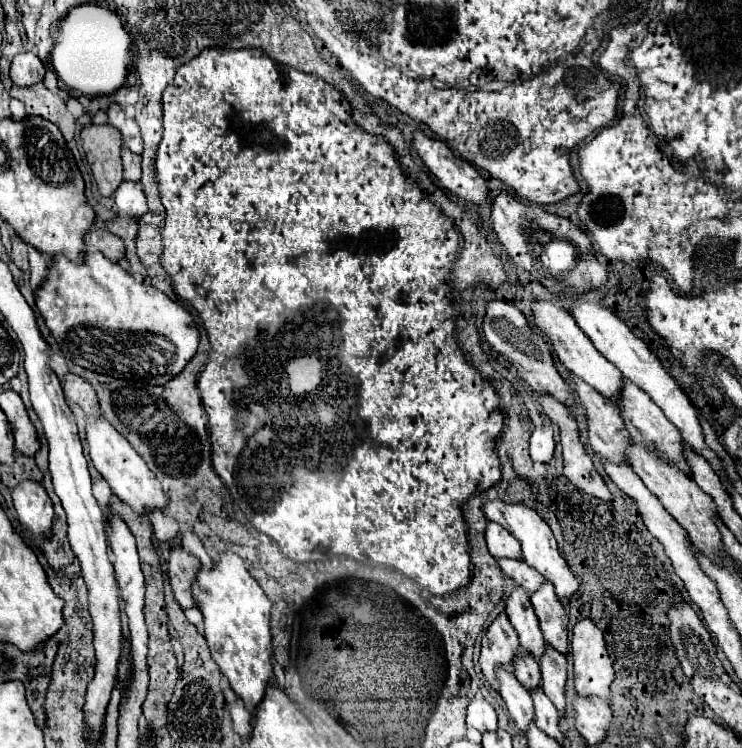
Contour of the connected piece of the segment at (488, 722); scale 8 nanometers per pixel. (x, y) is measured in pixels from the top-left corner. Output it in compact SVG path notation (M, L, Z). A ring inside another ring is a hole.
M472 698L468 704L468 726L480 732L494 732L498 728L498 716L484 698Z

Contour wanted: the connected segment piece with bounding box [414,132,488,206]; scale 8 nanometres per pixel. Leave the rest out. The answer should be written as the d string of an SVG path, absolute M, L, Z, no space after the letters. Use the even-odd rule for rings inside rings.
M422 132L414 134L414 146L424 162L424 166L458 198L486 206L488 204L488 186L478 170L458 158L444 142L430 140Z

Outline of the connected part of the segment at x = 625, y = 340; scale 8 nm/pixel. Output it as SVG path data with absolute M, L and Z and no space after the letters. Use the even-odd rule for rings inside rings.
M578 298L578 304L570 314L574 316L574 320L582 328L582 332L600 350L600 354L606 360L610 360L630 382L634 382L638 388L642 388L650 396L650 400L654 400L654 404L658 404L658 408L664 412L664 416L682 432L684 442L690 444L690 448L694 448L694 452L702 454L702 458L708 460L708 464L714 468L714 472L722 480L726 480L726 472L722 472L722 460L718 460L718 456L714 456L714 452L710 452L710 448L706 448L706 442L702 440L702 426L698 424L698 410L692 406L692 402L688 400L684 390L674 382L674 378L664 370L660 360L654 356L654 352L650 352L650 348L640 338L636 338L630 332L630 328L616 314L602 308L600 304L592 304L584 298Z

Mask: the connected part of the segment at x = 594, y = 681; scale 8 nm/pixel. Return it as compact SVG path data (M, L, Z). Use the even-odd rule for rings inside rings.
M580 620L572 630L570 654L574 658L574 686L580 696L598 696L602 700L610 700L610 684L614 680L612 660L606 650L604 632L592 620Z

